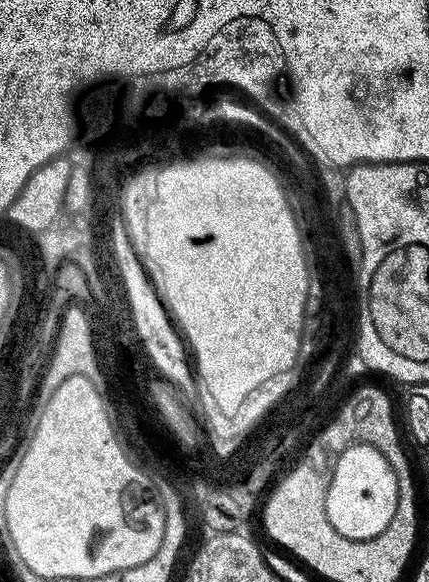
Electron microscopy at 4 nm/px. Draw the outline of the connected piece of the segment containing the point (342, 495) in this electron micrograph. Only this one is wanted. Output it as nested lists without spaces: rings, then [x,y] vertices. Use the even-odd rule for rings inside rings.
[[[354,444],[348,450],[337,453],[334,464],[334,473],[331,471],[326,485],[326,509],[328,510],[328,522],[336,526],[336,530],[344,538],[353,540],[371,540],[376,538],[392,522],[392,514],[396,514],[398,505],[398,476],[388,466],[384,454],[367,444]]]

